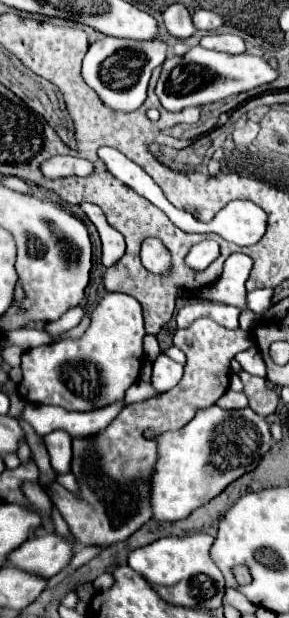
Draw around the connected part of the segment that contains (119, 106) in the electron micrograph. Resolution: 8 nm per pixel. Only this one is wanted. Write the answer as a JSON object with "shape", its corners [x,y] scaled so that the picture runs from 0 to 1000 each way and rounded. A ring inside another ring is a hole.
{"shape":[[[353,61],[311,71],[284,104],[284,126],[339,152],[360,172],[401,181],[457,181],[498,168],[526,113],[567,97],[574,97],[574,71],[554,65],[450,68],[415,61]]]}

